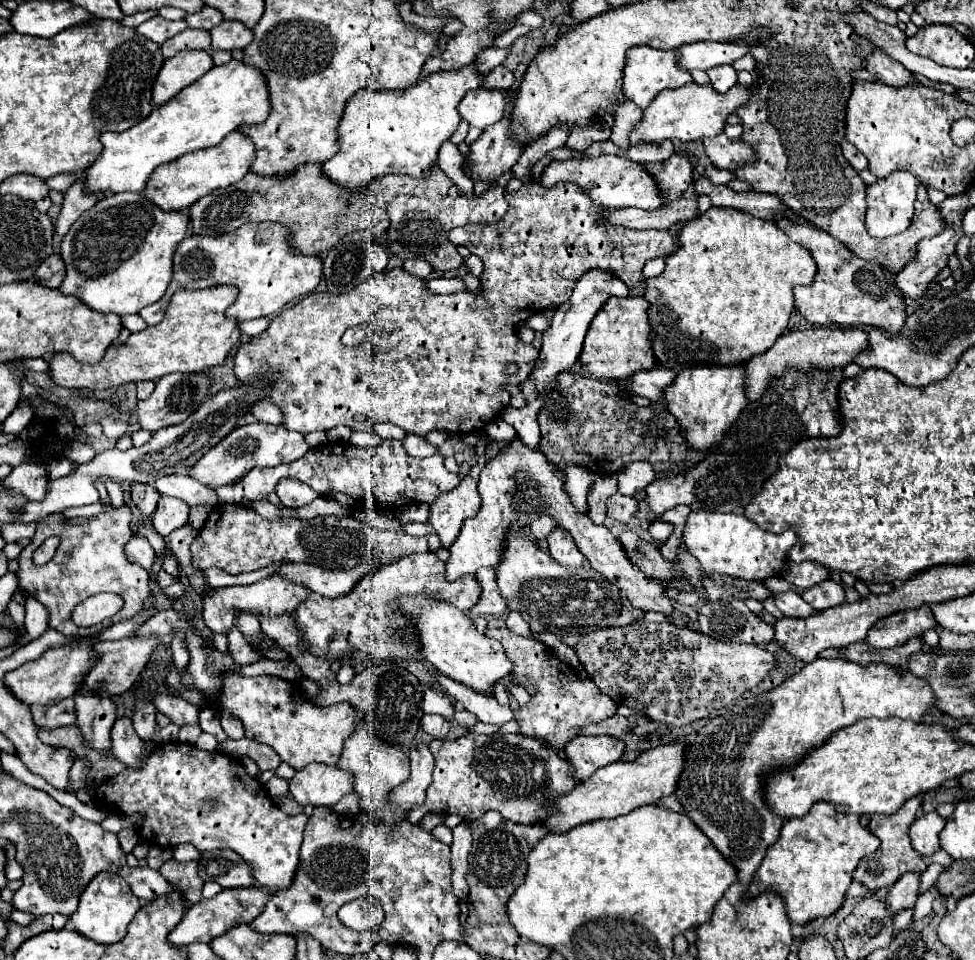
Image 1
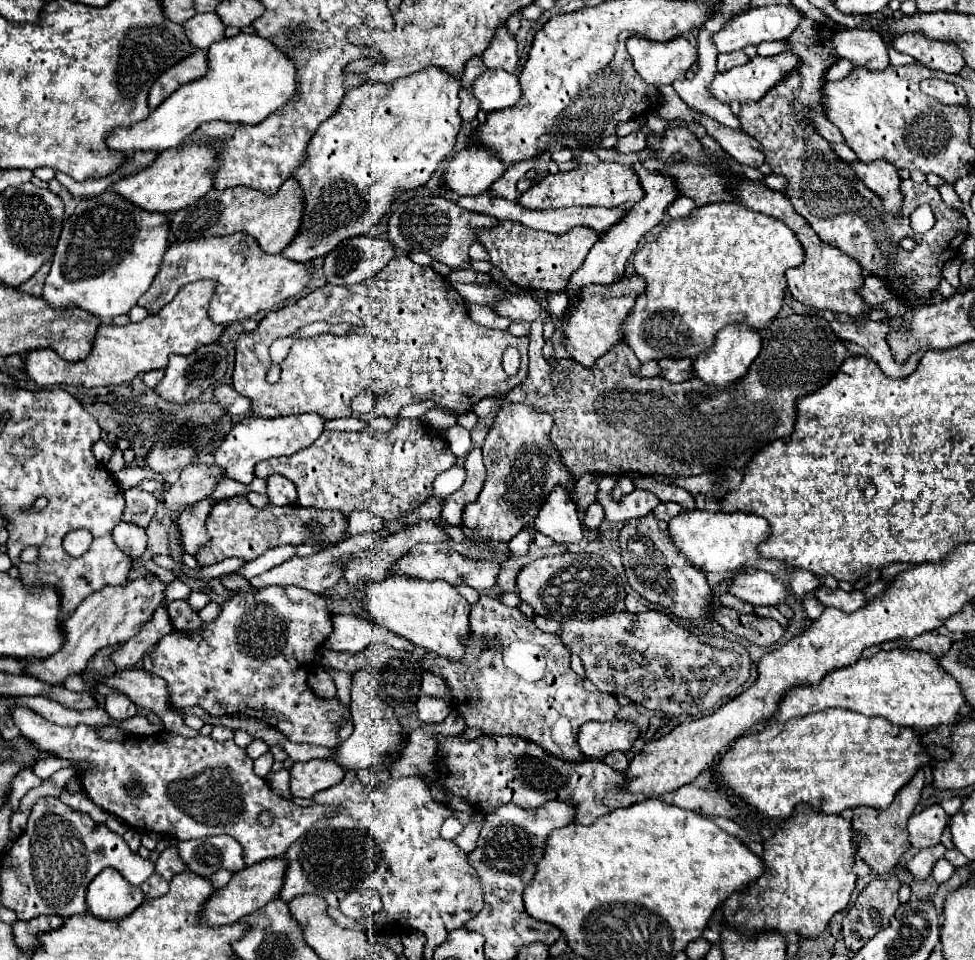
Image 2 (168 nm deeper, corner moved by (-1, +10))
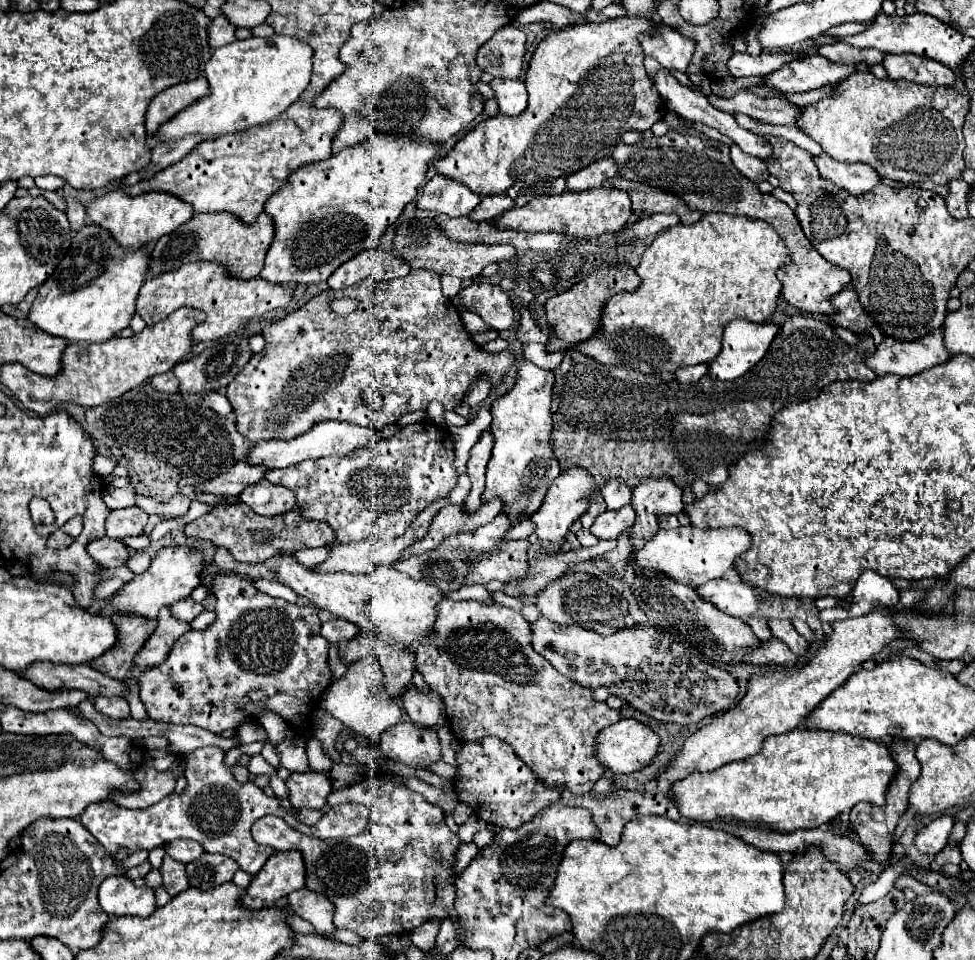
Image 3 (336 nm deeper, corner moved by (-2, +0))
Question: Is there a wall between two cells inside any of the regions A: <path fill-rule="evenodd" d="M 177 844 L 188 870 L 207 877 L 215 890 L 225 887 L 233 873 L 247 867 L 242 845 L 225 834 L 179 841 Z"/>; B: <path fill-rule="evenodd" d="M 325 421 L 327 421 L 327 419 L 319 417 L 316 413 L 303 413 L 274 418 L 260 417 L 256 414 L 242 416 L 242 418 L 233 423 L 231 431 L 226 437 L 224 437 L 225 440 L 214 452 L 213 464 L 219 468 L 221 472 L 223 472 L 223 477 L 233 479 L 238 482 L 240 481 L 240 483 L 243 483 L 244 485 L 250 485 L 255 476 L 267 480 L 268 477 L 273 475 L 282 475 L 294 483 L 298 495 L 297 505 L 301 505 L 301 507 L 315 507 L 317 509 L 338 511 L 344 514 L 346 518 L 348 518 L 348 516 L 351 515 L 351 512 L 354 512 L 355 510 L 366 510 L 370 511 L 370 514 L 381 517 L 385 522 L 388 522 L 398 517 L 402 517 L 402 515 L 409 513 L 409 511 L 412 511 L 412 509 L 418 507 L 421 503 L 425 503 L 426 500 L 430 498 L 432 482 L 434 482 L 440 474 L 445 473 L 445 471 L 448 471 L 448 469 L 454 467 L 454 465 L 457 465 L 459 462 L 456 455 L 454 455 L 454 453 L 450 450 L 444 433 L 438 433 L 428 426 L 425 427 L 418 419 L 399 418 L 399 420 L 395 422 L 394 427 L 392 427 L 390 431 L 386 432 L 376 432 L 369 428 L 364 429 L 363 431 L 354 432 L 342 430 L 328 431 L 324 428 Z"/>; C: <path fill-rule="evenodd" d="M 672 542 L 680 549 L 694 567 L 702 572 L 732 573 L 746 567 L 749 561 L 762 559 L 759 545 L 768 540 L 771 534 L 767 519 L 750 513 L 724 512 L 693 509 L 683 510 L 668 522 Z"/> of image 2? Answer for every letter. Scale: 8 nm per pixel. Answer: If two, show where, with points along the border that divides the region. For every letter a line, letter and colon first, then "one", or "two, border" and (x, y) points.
A: two, border (232, 873), (227, 869), (217, 868), (206, 876)
B: two, border (325, 430), (312, 444), (289, 455), (263, 458), (253, 468), (255, 475)
C: one

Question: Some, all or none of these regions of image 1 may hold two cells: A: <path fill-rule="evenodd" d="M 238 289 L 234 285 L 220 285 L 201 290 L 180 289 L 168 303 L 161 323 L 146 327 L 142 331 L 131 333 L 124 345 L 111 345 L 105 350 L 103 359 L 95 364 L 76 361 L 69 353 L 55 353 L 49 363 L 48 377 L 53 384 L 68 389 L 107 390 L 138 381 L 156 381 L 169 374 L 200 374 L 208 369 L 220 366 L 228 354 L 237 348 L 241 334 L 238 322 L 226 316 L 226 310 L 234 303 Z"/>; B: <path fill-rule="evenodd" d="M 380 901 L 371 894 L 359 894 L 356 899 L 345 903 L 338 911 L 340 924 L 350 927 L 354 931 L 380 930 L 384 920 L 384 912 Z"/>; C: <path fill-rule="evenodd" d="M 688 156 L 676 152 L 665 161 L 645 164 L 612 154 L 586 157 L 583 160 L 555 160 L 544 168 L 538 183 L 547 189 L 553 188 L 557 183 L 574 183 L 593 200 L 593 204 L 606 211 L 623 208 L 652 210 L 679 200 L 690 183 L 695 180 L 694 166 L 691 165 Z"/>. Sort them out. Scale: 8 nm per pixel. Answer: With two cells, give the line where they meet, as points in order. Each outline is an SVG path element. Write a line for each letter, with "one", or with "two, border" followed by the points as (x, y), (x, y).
A: one
B: one
C: two, border (642, 164), (652, 176), (660, 196), (666, 202)

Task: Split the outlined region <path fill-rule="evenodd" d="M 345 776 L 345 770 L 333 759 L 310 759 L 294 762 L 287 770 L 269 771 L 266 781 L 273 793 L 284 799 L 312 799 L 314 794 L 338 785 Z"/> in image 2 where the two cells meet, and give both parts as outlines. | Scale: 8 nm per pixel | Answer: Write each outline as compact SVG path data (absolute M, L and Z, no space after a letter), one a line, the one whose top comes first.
M310 759L294 762L289 769L289 784L293 798L312 799L314 794L338 785L345 770L333 759Z
M282 768L279 771L269 771L265 779L273 793L284 799L293 800L289 784L289 770Z

